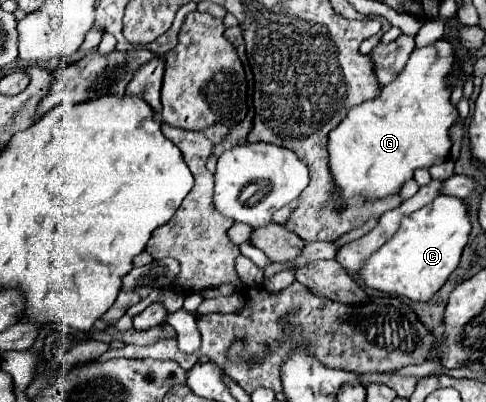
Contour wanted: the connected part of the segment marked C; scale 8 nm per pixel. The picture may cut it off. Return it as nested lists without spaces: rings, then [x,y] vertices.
[[[439,195],[433,203],[405,217],[397,233],[375,251],[357,271],[361,281],[379,293],[407,297],[411,301],[429,301],[457,269],[463,247],[469,241],[469,215],[463,199]]]

